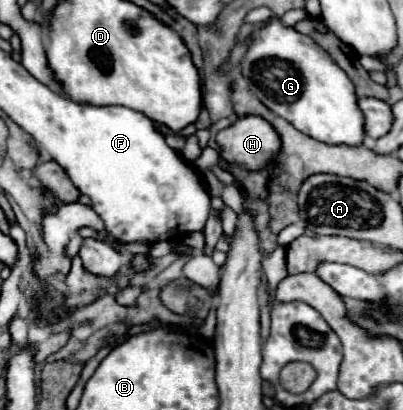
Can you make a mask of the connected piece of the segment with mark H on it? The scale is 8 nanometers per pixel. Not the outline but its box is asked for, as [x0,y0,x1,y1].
[217,115,281,171]

